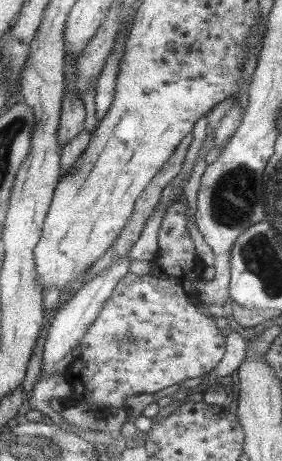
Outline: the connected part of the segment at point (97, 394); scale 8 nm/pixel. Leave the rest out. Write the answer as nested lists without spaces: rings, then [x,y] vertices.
[[[176,201],[168,206],[160,220],[157,250],[149,261],[150,271],[142,277],[131,273],[124,275],[106,298],[101,314],[81,339],[81,354],[62,373],[71,390],[69,400],[66,400],[68,405],[88,403],[90,406],[100,405],[107,411],[110,407],[124,408],[128,397],[154,394],[164,387],[208,374],[225,358],[226,335],[222,327],[218,327],[218,319],[198,311],[200,296],[197,287],[204,281],[202,275],[206,275],[206,263],[198,258],[198,247],[194,247],[194,235],[190,235],[190,223],[186,219],[190,219],[190,207],[186,207],[186,203]]]

